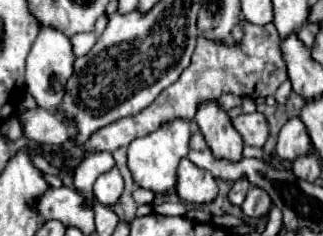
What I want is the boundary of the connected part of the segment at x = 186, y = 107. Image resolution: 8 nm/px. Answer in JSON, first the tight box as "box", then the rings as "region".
{"box":[85,21,287,153],"region":[[[241,21],[241,25],[245,29],[245,39],[237,47],[219,45],[199,37],[191,65],[181,73],[181,77],[173,85],[169,85],[157,95],[153,105],[145,107],[141,113],[133,117],[123,117],[113,125],[105,125],[97,129],[97,133],[93,133],[85,143],[85,149],[91,153],[115,151],[123,145],[129,145],[137,137],[145,137],[153,133],[153,129],[159,129],[161,125],[165,125],[165,121],[173,121],[173,119],[193,121],[197,109],[205,101],[217,99],[221,93],[233,93],[249,99],[273,95],[277,87],[287,79],[285,59],[281,57],[281,37],[273,23],[257,27],[257,25],[251,25],[249,21]]]}

